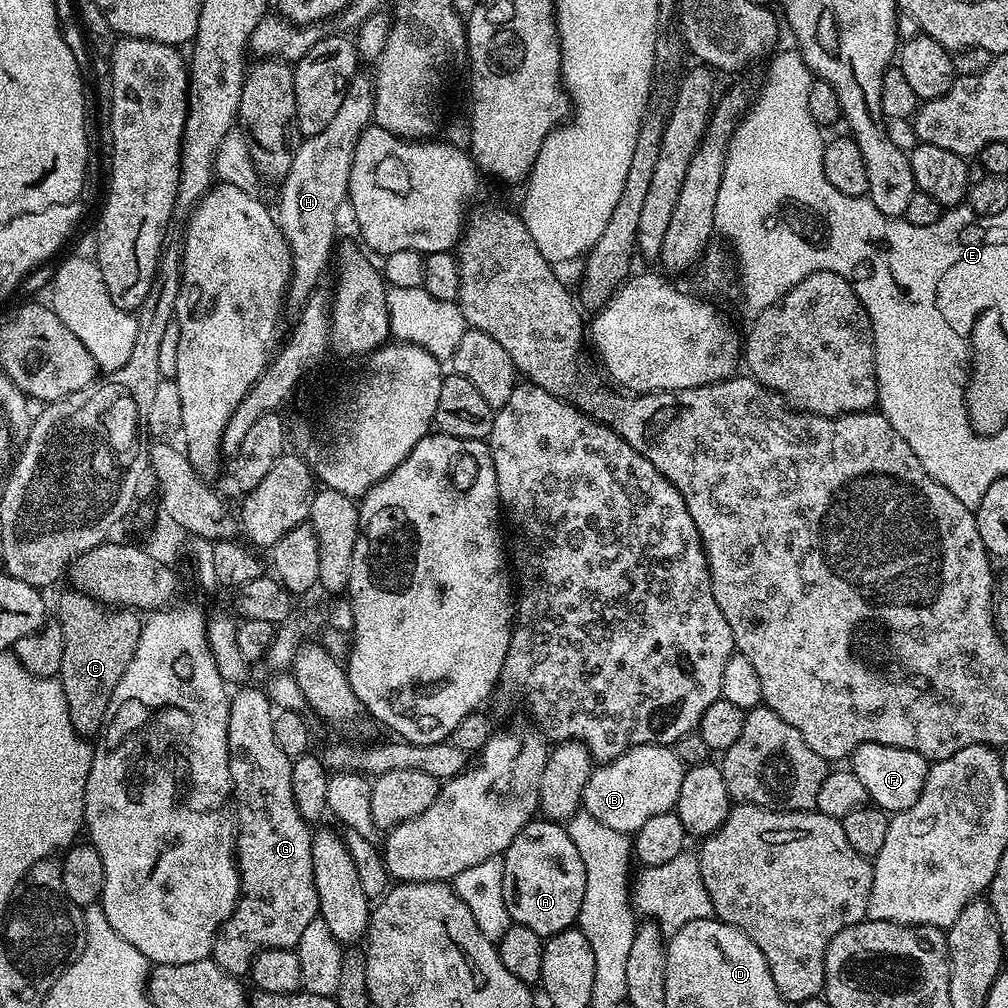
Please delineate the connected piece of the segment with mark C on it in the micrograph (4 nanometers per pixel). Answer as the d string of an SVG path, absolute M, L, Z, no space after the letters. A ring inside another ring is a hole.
M67 591L60 596L58 623L62 626L64 649L58 678L66 694L74 730L81 738L92 738L103 729L114 686L118 686L122 674L126 674L126 666L130 666L130 658L134 658L134 650L138 650L142 620L135 611L117 610L85 592Z

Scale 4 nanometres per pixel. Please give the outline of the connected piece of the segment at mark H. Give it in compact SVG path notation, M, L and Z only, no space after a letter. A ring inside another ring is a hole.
M358 74L350 82L346 90L346 98L342 98L342 106L336 113L335 118L322 130L322 134L301 139L298 146L298 154L294 154L294 162L290 166L290 174L279 181L280 188L280 212L278 208L278 223L280 233L288 239L290 254L292 255L292 281L288 284L287 299L303 302L310 298L310 294L321 287L320 275L329 271L330 261L337 247L336 240L336 215L340 207L345 207L348 199L348 183L350 182L350 166L354 162L354 146L358 142L360 133L368 129L368 125L374 120L374 94L376 86L371 75Z

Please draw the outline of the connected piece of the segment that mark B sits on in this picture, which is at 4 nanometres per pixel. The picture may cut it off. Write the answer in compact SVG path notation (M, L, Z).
M639 744L637 748L623 752L610 763L593 767L586 782L583 811L613 830L635 834L654 814L675 809L685 771L686 765L671 747L663 744Z

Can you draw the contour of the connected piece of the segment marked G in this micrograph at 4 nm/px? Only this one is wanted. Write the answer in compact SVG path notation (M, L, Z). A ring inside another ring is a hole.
M240 688L230 696L230 722L228 723L228 761L232 779L231 799L236 800L234 828L236 838L236 868L240 872L240 896L236 909L226 918L212 941L211 959L224 972L237 978L249 975L252 959L267 948L295 949L306 931L306 926L318 918L318 890L314 890L314 862L309 821L298 814L294 806L294 790L290 790L293 757L282 754L274 738L274 705L269 693L260 688Z

